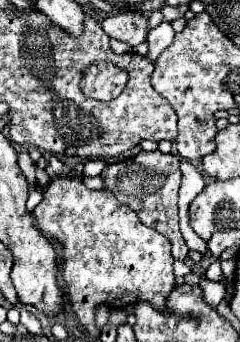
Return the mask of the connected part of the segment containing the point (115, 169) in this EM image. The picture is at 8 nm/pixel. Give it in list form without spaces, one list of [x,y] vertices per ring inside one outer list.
[[[140,152],[136,158],[110,164],[102,172],[106,188],[116,194],[118,202],[130,206],[138,218],[148,226],[164,234],[172,244],[172,256],[176,260],[184,260],[188,256],[188,246],[178,228],[178,188],[180,188],[180,160],[174,154],[156,152]]]

